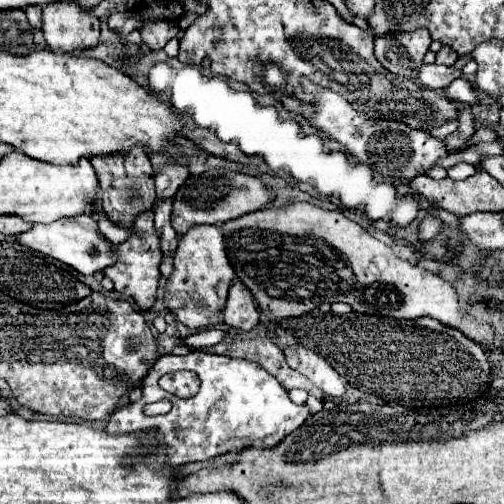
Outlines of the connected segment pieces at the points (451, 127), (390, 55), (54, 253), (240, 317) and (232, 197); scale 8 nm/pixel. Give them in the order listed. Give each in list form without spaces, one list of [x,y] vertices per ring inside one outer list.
[[[450,120],[448,122],[445,122],[445,124],[443,124],[442,126],[438,128],[433,128],[430,131],[430,133],[439,139],[445,139],[448,135],[454,132],[457,128],[458,128],[458,121]]]
[[[416,30],[412,34],[388,34],[374,40],[374,54],[386,70],[404,78],[416,78],[430,44],[432,38],[428,30]]]
[[[92,214],[62,218],[62,220],[56,220],[52,224],[34,224],[32,230],[28,230],[16,238],[22,246],[32,248],[36,252],[42,252],[44,256],[52,256],[52,258],[76,268],[84,276],[94,274],[94,272],[102,272],[104,268],[108,268],[116,262],[116,254],[112,252],[112,244],[100,234],[98,222],[94,220]]]
[[[236,280],[228,294],[228,306],[224,308],[224,324],[240,330],[252,330],[260,322],[260,310],[256,306],[254,294]]]
[[[210,170],[202,176],[190,176],[174,196],[172,226],[178,234],[186,234],[196,224],[222,224],[270,206],[272,192],[254,176],[238,174],[230,170]]]

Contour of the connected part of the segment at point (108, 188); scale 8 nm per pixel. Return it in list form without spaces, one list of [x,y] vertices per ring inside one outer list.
[[[134,146],[126,156],[116,154],[112,158],[92,158],[92,166],[98,176],[102,208],[114,224],[122,228],[132,228],[136,216],[140,216],[146,210],[152,210],[152,204],[156,200],[154,168],[150,166],[148,154],[142,146]]]

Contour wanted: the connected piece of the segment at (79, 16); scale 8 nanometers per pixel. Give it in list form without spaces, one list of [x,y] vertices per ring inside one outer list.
[[[46,4],[44,6],[44,38],[46,44],[50,46],[50,50],[62,50],[66,54],[74,52],[74,50],[86,50],[86,48],[94,48],[100,42],[100,20],[92,14],[88,14],[84,8],[80,8],[78,4]]]

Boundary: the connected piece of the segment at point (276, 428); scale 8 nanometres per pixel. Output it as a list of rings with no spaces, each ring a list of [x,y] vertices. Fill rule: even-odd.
[[[192,350],[184,356],[160,356],[142,382],[142,398],[116,410],[110,416],[106,430],[108,434],[142,434],[154,430],[156,442],[166,446],[168,466],[176,468],[186,462],[212,460],[232,450],[242,450],[250,446],[276,448],[290,432],[298,430],[308,416],[308,406],[294,404],[288,392],[280,386],[280,382],[272,378],[260,364]],[[176,370],[194,370],[202,382],[200,392],[188,400],[172,398],[172,394],[166,394],[166,398],[172,402],[172,410],[166,416],[158,418],[146,416],[142,412],[144,404],[164,400],[164,390],[158,386],[158,378]]]

